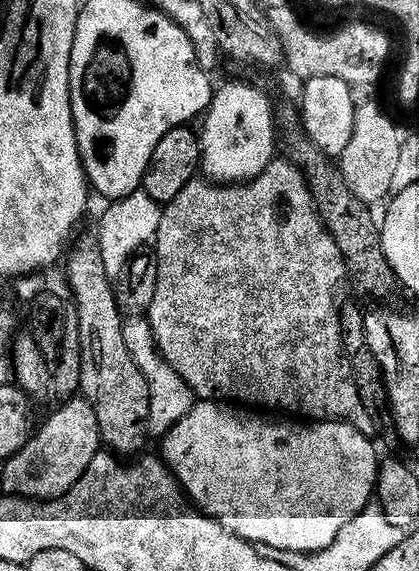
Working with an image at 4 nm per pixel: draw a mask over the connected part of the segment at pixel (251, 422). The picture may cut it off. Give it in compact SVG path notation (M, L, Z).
M197 402L184 413L184 416L160 441L160 459L169 469L174 480L177 481L182 493L191 501L196 511L214 520L216 524L226 528L232 536L239 537L247 543L261 548L274 548L280 552L322 552L339 538L339 530L351 522L374 499L377 487L377 474L379 459L373 449L374 441L370 437L359 434L350 424L336 422L300 422L292 424L292 419L277 418L281 420L268 420L268 415L254 414L249 410L238 410L225 402Z

